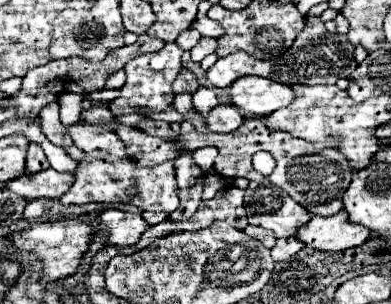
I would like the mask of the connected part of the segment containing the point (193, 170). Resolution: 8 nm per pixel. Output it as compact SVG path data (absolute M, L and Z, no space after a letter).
M182 151L174 159L180 207L170 213L172 221L190 219L192 213L194 213L194 209L198 209L198 203L202 199L202 189L204 189L204 177L206 177L206 173L194 163L192 156L192 152Z

